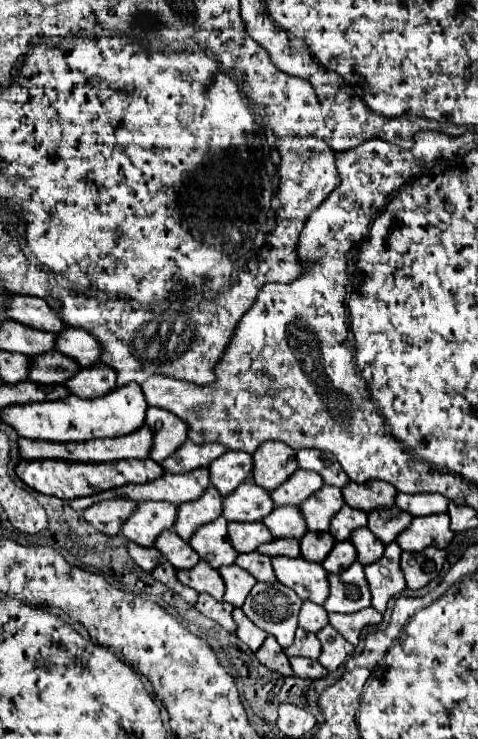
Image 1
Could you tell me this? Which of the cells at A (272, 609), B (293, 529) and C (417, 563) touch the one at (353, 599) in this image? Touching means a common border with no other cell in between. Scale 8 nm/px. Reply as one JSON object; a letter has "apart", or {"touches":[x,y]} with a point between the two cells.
{"A":"apart","B":"apart","C":"apart"}

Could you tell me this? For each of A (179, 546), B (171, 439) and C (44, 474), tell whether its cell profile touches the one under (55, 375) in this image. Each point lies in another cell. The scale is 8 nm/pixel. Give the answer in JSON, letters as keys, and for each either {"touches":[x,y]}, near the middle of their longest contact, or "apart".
{"A":"apart","B":"apart","C":"apart"}

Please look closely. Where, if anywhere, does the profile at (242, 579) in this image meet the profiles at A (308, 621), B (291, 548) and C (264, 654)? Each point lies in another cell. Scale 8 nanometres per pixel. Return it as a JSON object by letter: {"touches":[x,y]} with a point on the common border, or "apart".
{"A":"apart","B":"apart","C":"apart"}

